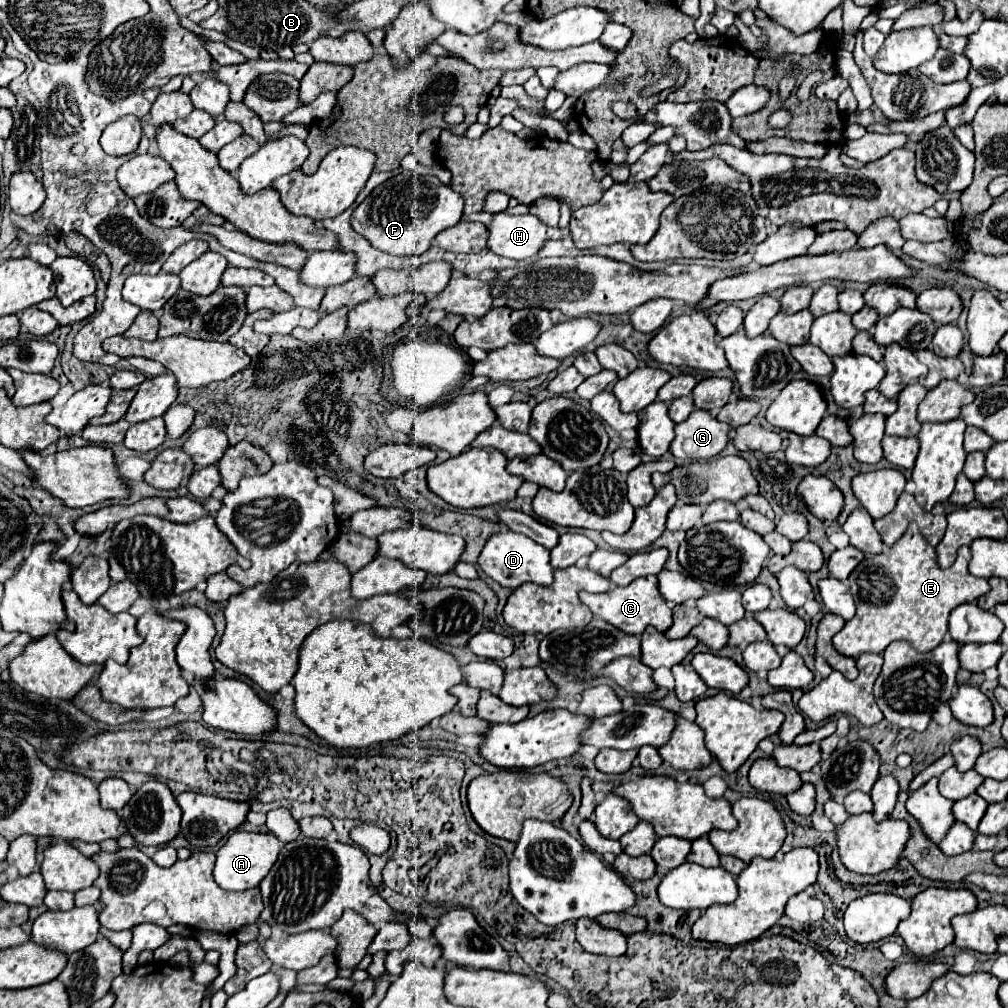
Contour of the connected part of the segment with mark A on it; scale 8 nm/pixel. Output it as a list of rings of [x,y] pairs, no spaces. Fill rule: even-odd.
[[[233,832],[225,846],[217,852],[217,864],[215,864],[215,882],[223,890],[249,890],[257,888],[261,880],[267,876],[267,872],[273,868],[277,854],[281,850],[279,840],[273,834],[255,834],[255,832]]]

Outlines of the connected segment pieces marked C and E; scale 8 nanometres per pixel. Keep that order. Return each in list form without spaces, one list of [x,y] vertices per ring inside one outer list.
[[[637,578],[633,580],[629,586],[621,588],[621,586],[613,586],[609,592],[605,594],[591,594],[591,592],[581,592],[581,602],[585,606],[589,606],[589,610],[593,612],[593,616],[599,616],[603,618],[605,622],[613,624],[615,628],[619,628],[621,632],[625,634],[631,634],[631,636],[639,636],[643,634],[643,630],[647,626],[655,626],[659,632],[665,632],[673,618],[671,618],[671,608],[667,606],[665,598],[659,594],[657,586],[651,584],[649,580],[645,578]]]
[[[911,522],[887,554],[867,556],[847,578],[857,614],[833,636],[835,650],[843,656],[859,658],[863,652],[883,652],[891,642],[907,640],[917,652],[931,652],[947,634],[951,610],[989,592],[989,582],[967,570],[969,558],[969,548],[961,546],[955,564],[947,570],[939,568],[935,548],[925,542],[917,524]]]

